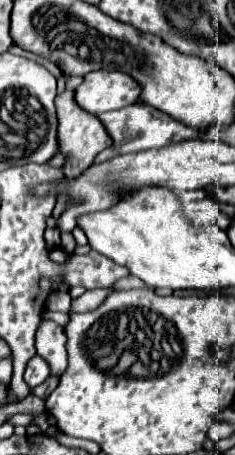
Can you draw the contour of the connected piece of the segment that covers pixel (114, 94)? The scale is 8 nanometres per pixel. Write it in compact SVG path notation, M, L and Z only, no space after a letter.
M117 70L89 72L81 86L75 90L75 100L87 112L99 116L109 110L119 110L139 102L141 84Z

